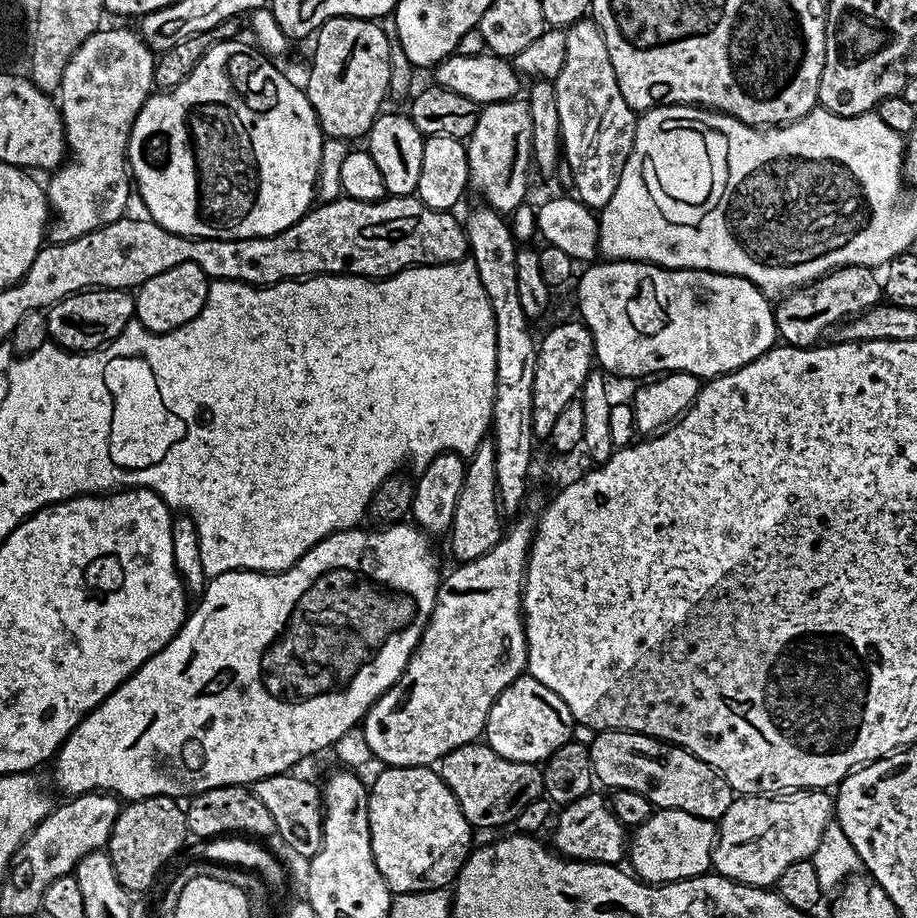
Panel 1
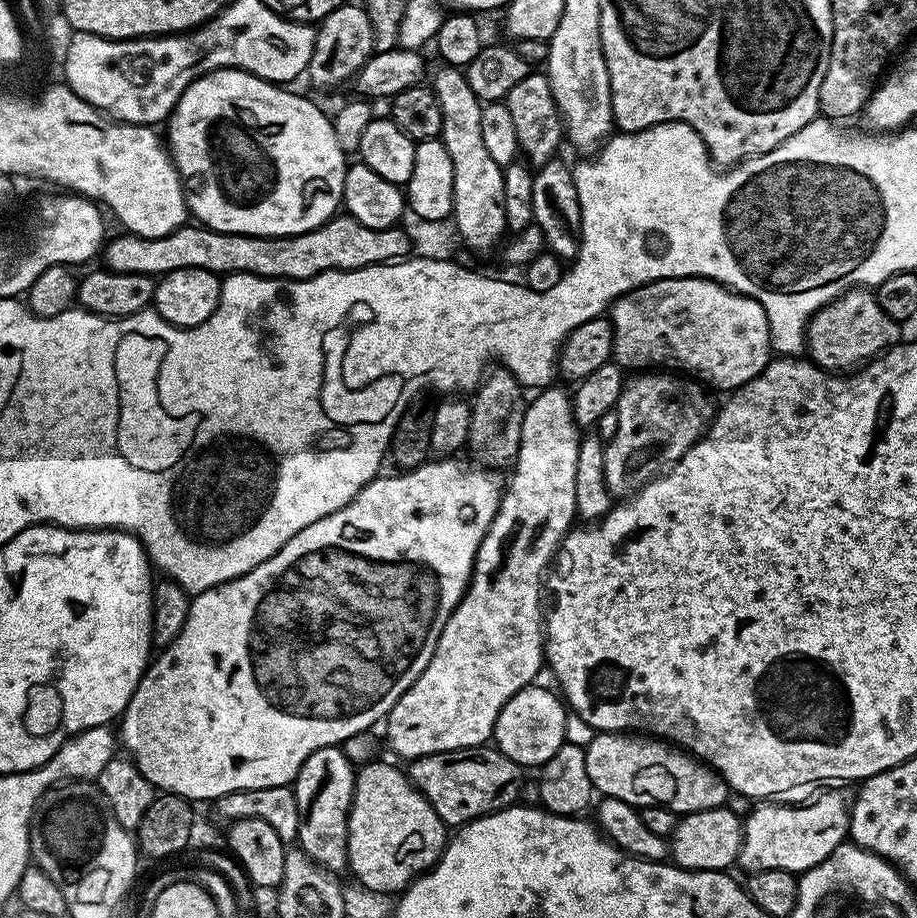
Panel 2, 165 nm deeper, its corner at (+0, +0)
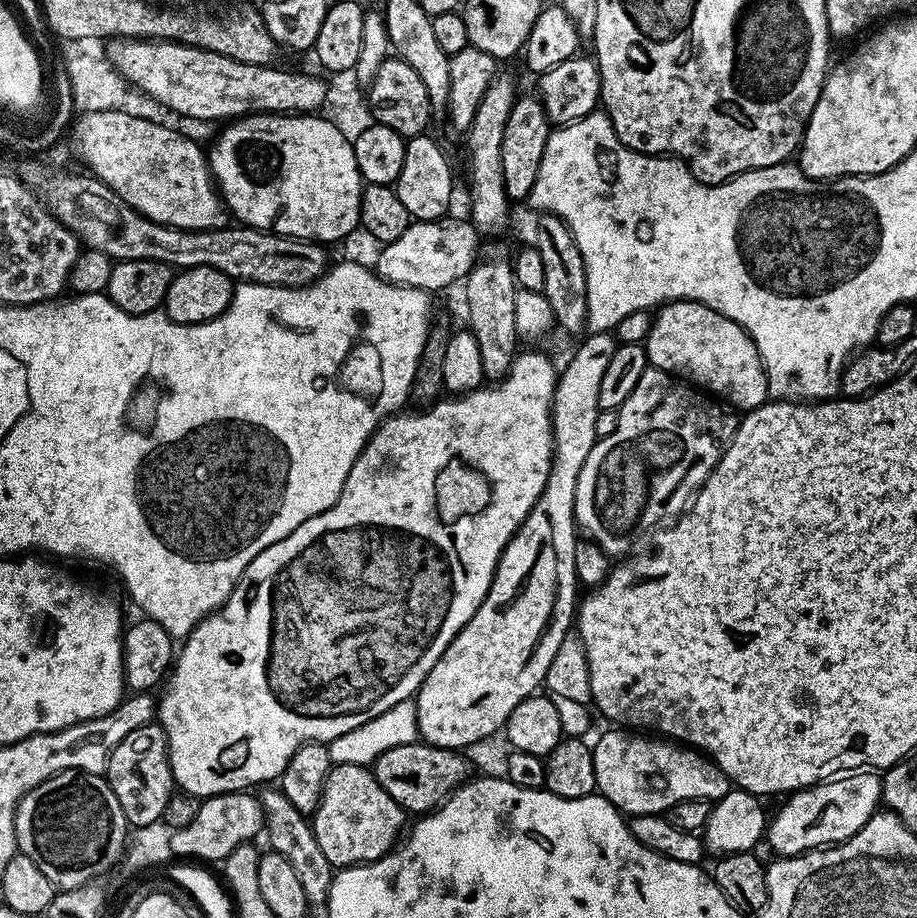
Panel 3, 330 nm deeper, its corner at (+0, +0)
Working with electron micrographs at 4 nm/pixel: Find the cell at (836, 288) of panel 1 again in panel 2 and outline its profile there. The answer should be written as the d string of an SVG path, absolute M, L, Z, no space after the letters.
M871 287L852 288L812 315L806 329L806 352L812 363L824 371L848 374L901 343L900 328L901 321L890 318L890 314L878 306Z

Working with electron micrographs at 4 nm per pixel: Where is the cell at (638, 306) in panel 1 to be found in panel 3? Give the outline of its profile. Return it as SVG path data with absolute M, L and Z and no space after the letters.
M670 300L659 305L643 345L651 367L669 372L741 413L760 408L769 399L768 372L748 331L702 302Z

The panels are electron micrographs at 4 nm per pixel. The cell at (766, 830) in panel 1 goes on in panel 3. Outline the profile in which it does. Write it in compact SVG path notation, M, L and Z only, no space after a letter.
M852 770L839 778L829 778L810 788L799 789L787 797L788 800L776 812L776 817L771 817L766 828L766 844L776 851L777 857L797 856L803 852L811 852L813 848L826 848L833 844L841 844L849 840L881 807L884 795L884 781L881 773L876 770Z

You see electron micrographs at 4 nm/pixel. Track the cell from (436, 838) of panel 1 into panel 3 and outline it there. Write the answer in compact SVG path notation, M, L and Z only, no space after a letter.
M333 764L324 783L320 805L311 813L310 823L322 854L326 854L333 869L339 870L352 868L355 864L370 864L388 855L397 847L405 831L404 819L404 809L390 798L390 794L386 794L386 790L382 790L382 786L378 786L371 767Z

